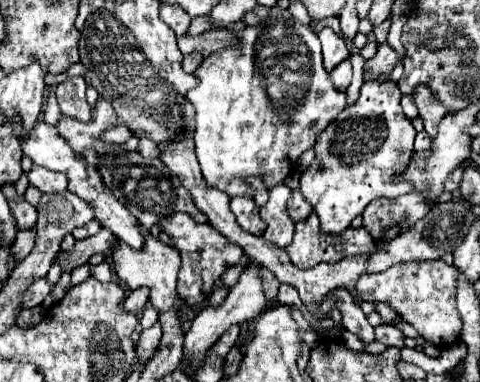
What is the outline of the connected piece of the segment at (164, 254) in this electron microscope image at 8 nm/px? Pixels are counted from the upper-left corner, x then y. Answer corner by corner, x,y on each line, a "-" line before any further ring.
141,226
143,230
143,250
135,250
131,246
127,246
125,242
115,242
115,246
111,248
111,260
113,260
113,270
119,282
123,282
129,290
135,290
139,286
147,286
151,290
151,304
159,310
165,312
171,306
175,306
177,300
177,272
181,266
181,258
179,252
163,242
159,242
157,238
153,238
149,234
149,230
145,226

